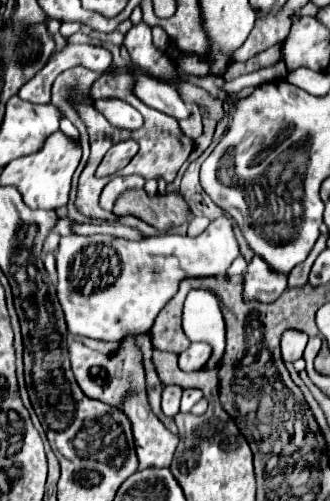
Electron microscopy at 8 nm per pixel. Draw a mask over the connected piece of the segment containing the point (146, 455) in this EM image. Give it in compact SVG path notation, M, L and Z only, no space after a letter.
M126 335L120 343L120 349L114 355L104 355L92 349L86 349L82 343L72 341L68 345L70 353L70 363L72 371L76 375L76 381L80 389L92 397L98 399L110 407L118 407L124 411L132 423L132 433L134 433L134 445L136 445L136 455L138 455L138 469L146 467L170 467L174 449L178 445L178 435L170 433L164 423L152 413L150 403L148 403L148 393L146 393L146 375L144 375L144 365L142 365L142 351L136 345L134 335Z

